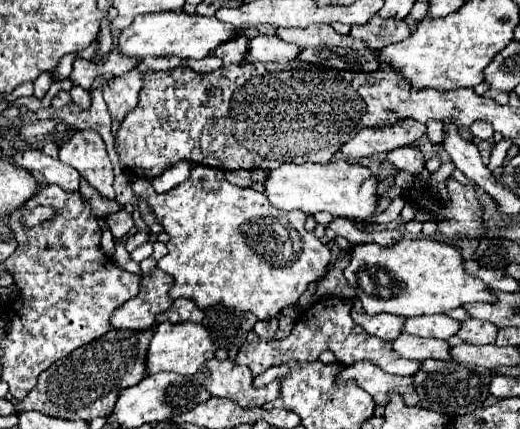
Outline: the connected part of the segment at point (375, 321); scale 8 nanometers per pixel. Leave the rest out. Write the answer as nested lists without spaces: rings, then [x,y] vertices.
[[[357,304],[351,312],[353,320],[363,326],[369,334],[377,336],[377,338],[383,338],[383,340],[395,340],[401,332],[403,332],[403,324],[405,324],[405,318],[401,316],[389,316],[389,314],[367,314],[361,304]]]

